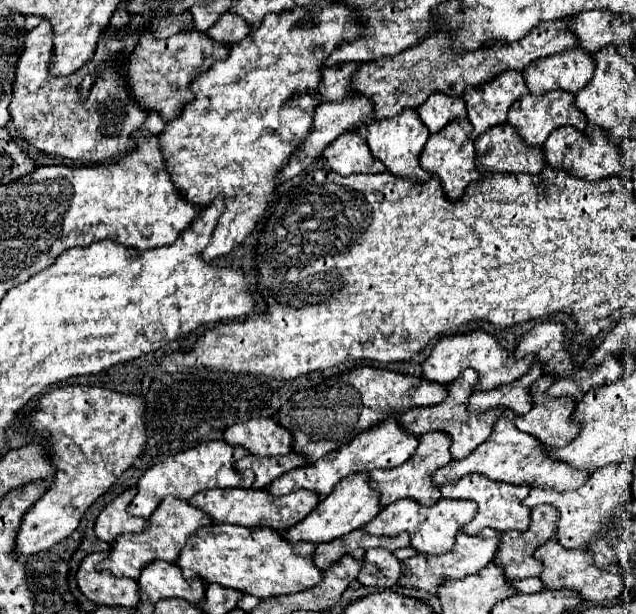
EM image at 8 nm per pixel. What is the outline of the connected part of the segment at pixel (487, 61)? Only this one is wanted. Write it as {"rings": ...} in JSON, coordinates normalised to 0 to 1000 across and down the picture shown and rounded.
{"rings":[[[895,28],[885,34],[857,34],[854,41],[835,47],[822,67],[810,67],[810,73],[778,73],[778,80],[747,80],[747,86],[709,86],[709,54],[687,50],[621,93],[574,103],[555,125],[555,145],[586,161],[593,194],[608,194],[640,174],[656,178],[684,148],[725,155],[731,138],[747,142],[797,112],[822,116],[841,96],[901,80],[904,60],[892,54],[892,34]]]}

